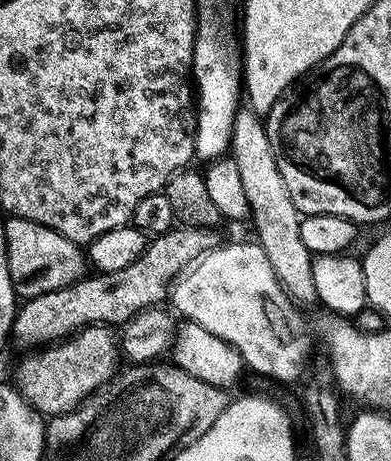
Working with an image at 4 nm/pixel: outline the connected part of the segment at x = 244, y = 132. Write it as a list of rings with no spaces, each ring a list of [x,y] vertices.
[[[240,108],[234,117],[229,153],[240,172],[245,198],[250,206],[250,220],[253,220],[256,228],[255,239],[264,248],[279,282],[295,303],[314,304],[318,298],[312,279],[312,256],[300,237],[303,217],[288,196],[283,176],[276,168],[275,154],[271,152],[265,123],[248,108]]]

